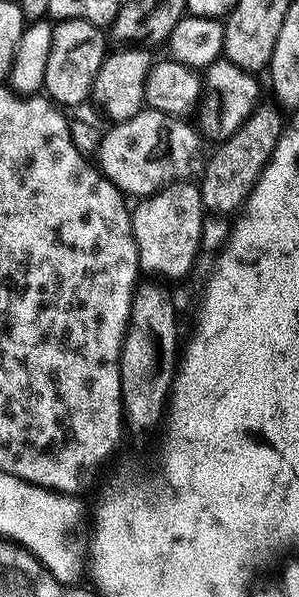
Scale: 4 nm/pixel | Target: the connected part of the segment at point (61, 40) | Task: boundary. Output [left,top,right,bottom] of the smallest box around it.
[44,19,108,107]

